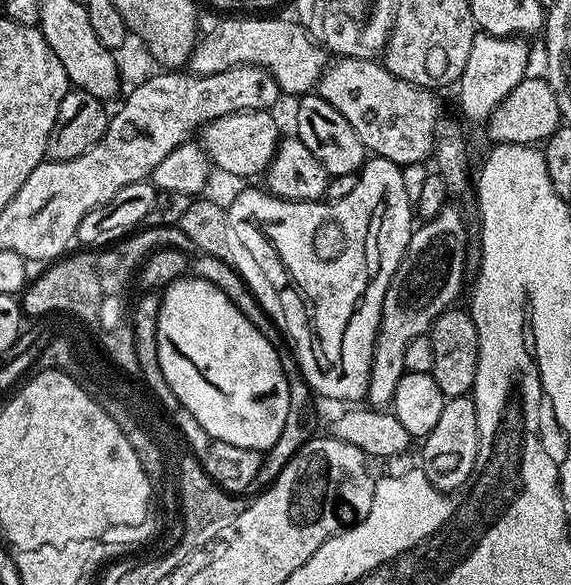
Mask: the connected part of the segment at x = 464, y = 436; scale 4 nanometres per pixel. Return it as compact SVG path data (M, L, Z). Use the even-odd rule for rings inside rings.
M466 394L447 399L441 409L441 418L437 420L437 425L433 425L433 433L429 433L427 438L422 440L421 447L421 469L434 487L444 493L455 493L466 488L475 473L475 462L479 452L479 414L474 398Z

